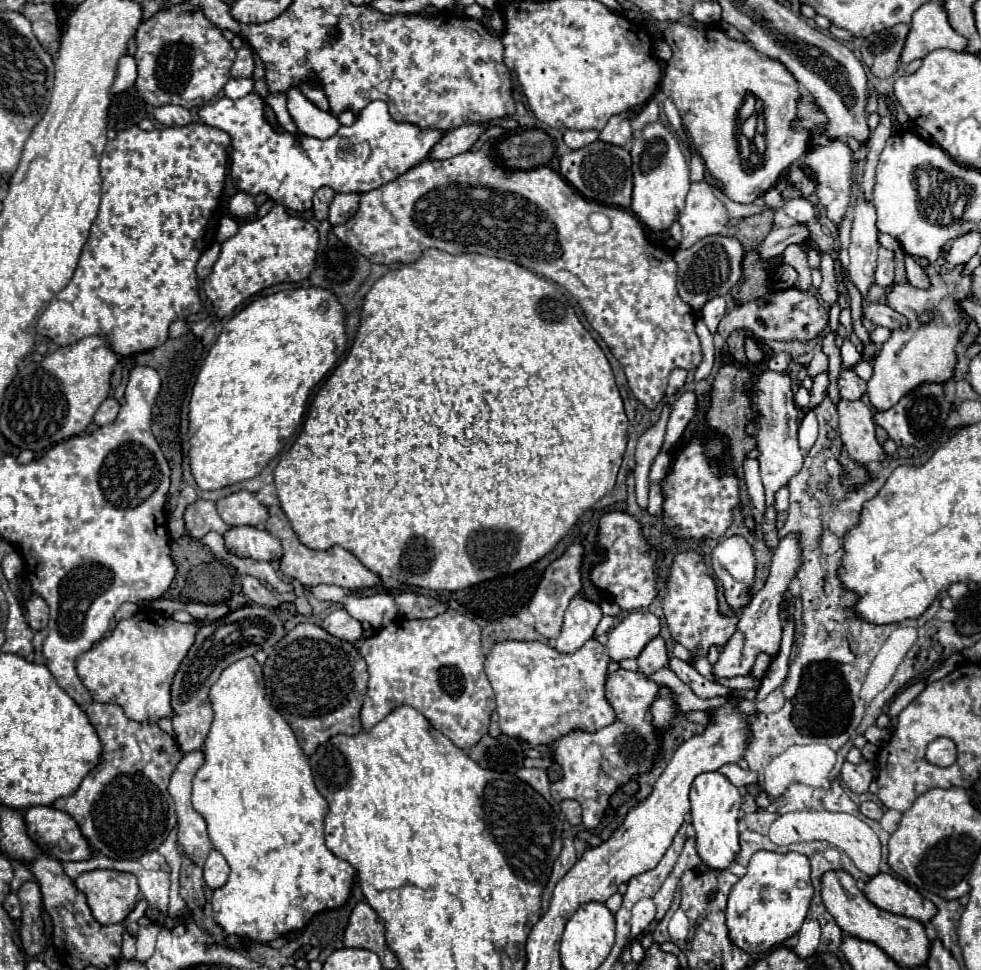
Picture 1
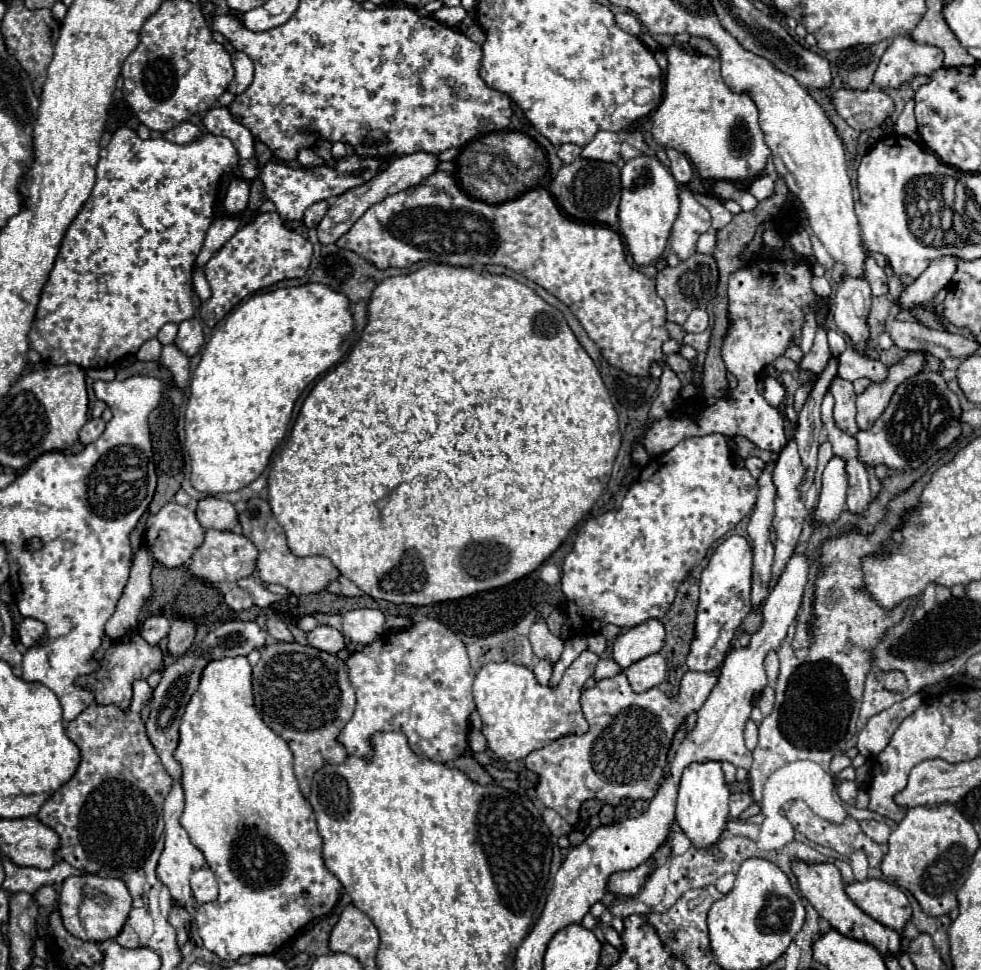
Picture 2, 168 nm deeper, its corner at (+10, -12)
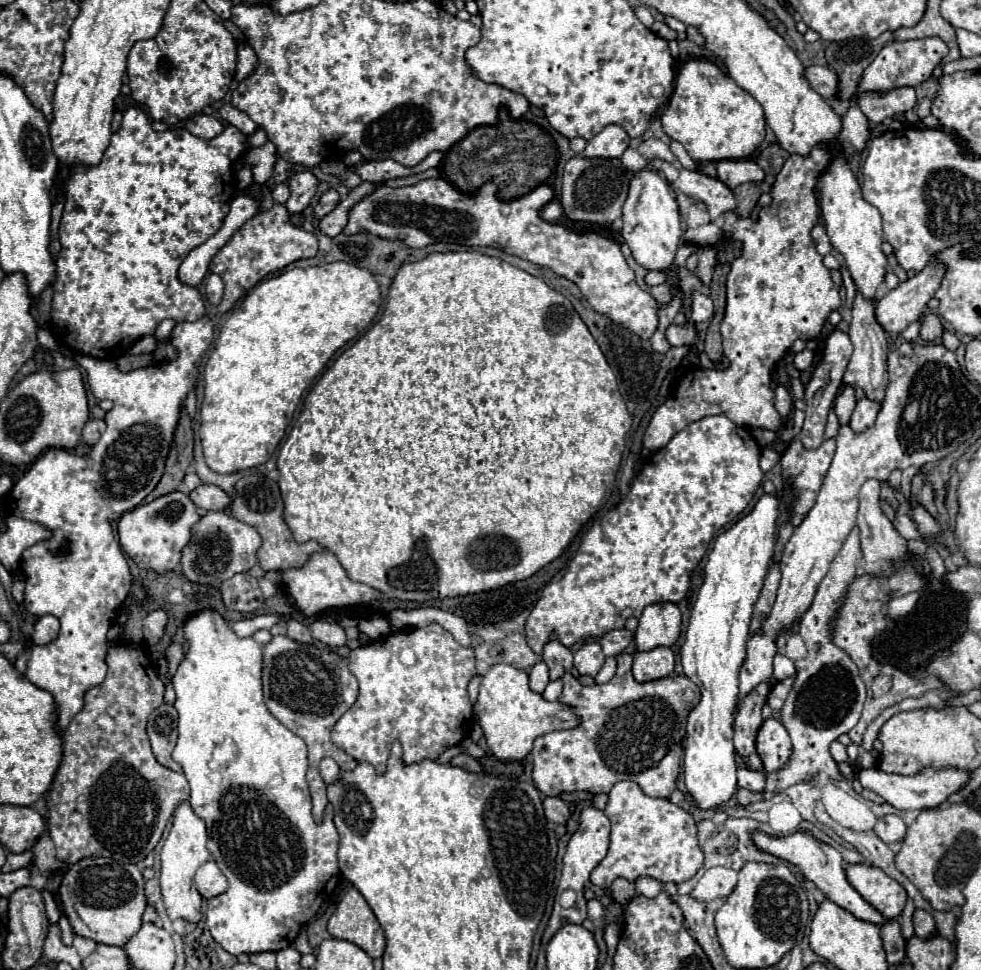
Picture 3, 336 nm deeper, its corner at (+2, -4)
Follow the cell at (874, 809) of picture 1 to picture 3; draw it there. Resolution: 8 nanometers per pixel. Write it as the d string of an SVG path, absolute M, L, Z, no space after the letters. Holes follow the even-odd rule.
M886 814L882 818L878 818L874 832L880 836L880 840L884 840L886 844L890 842L900 842L906 834L906 824L902 822L900 816L896 814Z

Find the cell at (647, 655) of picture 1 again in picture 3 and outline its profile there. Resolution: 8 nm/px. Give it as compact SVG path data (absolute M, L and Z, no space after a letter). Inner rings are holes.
M664 646L648 652L636 652L632 672L638 682L666 678L674 672L674 654L670 648Z

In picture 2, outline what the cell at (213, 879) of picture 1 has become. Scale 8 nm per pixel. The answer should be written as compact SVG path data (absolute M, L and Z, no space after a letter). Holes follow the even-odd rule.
M208 866L196 870L190 878L190 886L192 886L192 894L196 898L198 904L206 904L206 902L214 902L218 898L218 884L216 884L216 876L212 874L212 870Z

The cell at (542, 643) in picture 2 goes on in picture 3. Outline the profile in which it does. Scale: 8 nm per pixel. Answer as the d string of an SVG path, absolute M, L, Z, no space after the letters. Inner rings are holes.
M552 638L544 646L542 658L550 668L550 680L562 678L568 670L572 670L572 652L564 644L560 644L556 638Z

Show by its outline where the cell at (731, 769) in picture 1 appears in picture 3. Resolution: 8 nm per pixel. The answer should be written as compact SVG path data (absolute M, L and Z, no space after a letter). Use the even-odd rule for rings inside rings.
M762 682L738 706L738 714L734 720L734 748L742 758L754 752L754 738L758 734L756 730L762 724L760 710L766 704L768 692L770 692L770 684Z

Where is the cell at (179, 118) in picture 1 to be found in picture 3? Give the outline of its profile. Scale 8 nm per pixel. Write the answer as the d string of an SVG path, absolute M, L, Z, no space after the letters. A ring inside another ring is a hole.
M196 114L196 116L188 118L188 120L184 122L184 128L186 128L188 132L192 132L194 136L204 138L204 140L214 138L214 136L218 136L218 134L224 130L224 126L222 126L216 118L206 116L206 114Z

